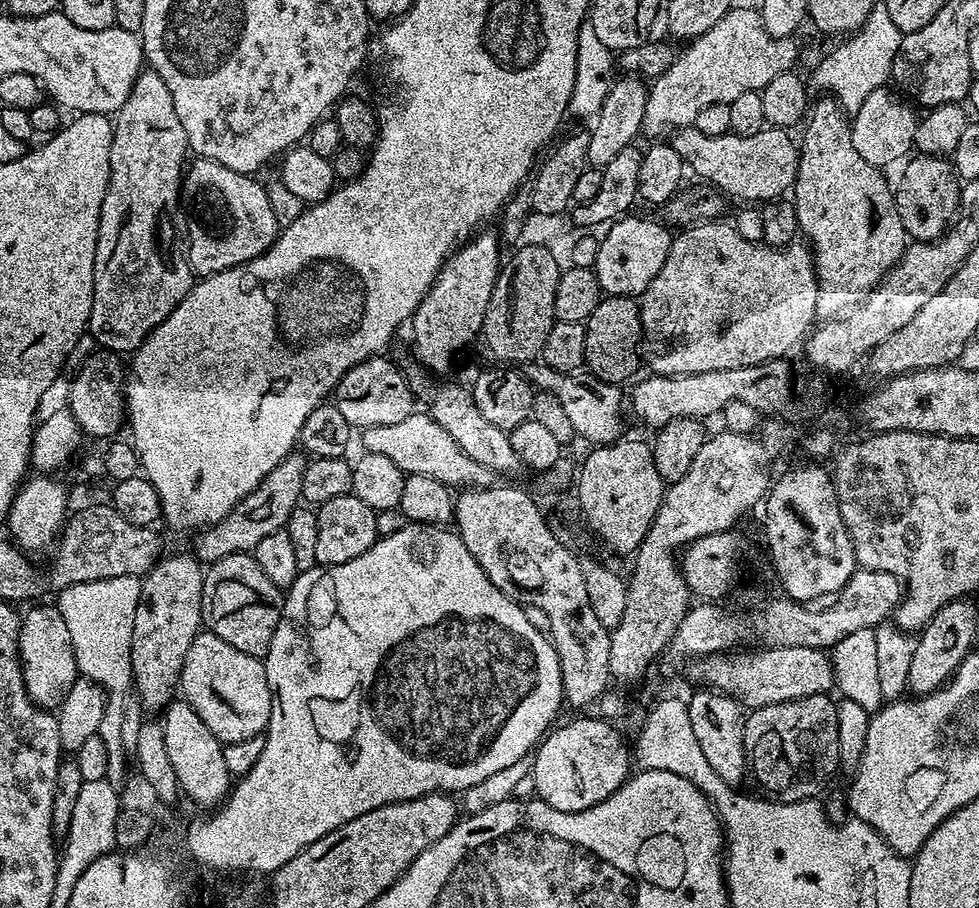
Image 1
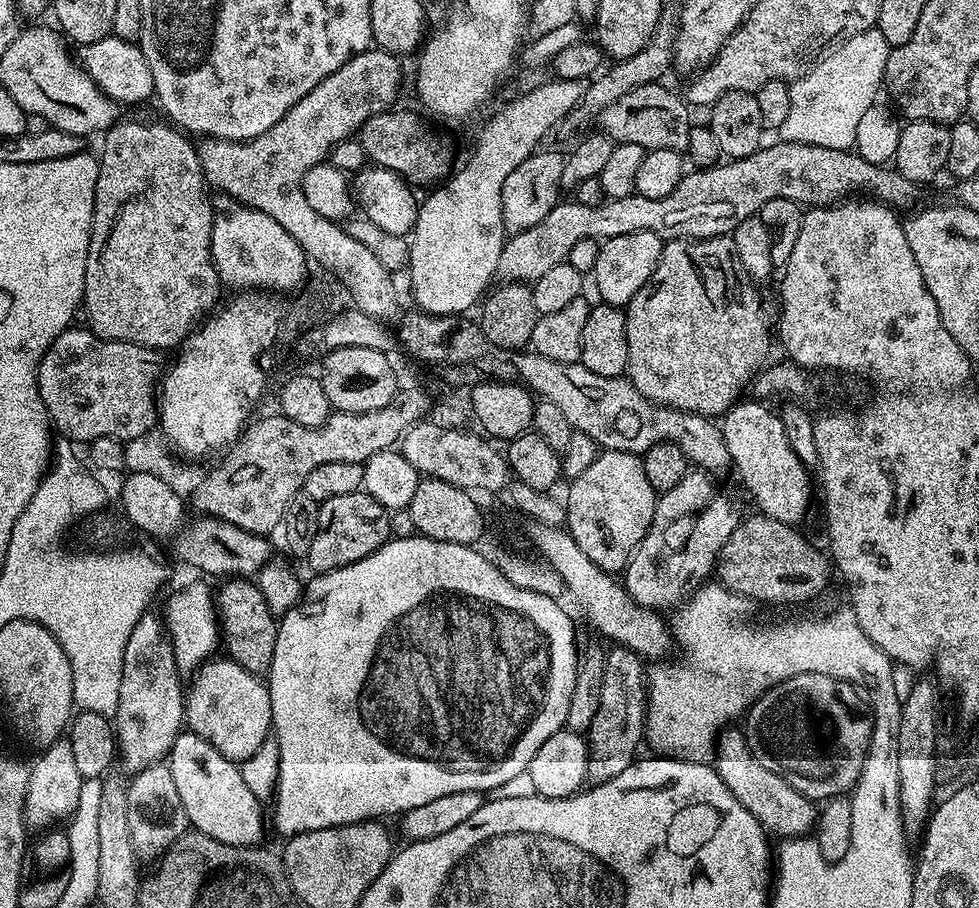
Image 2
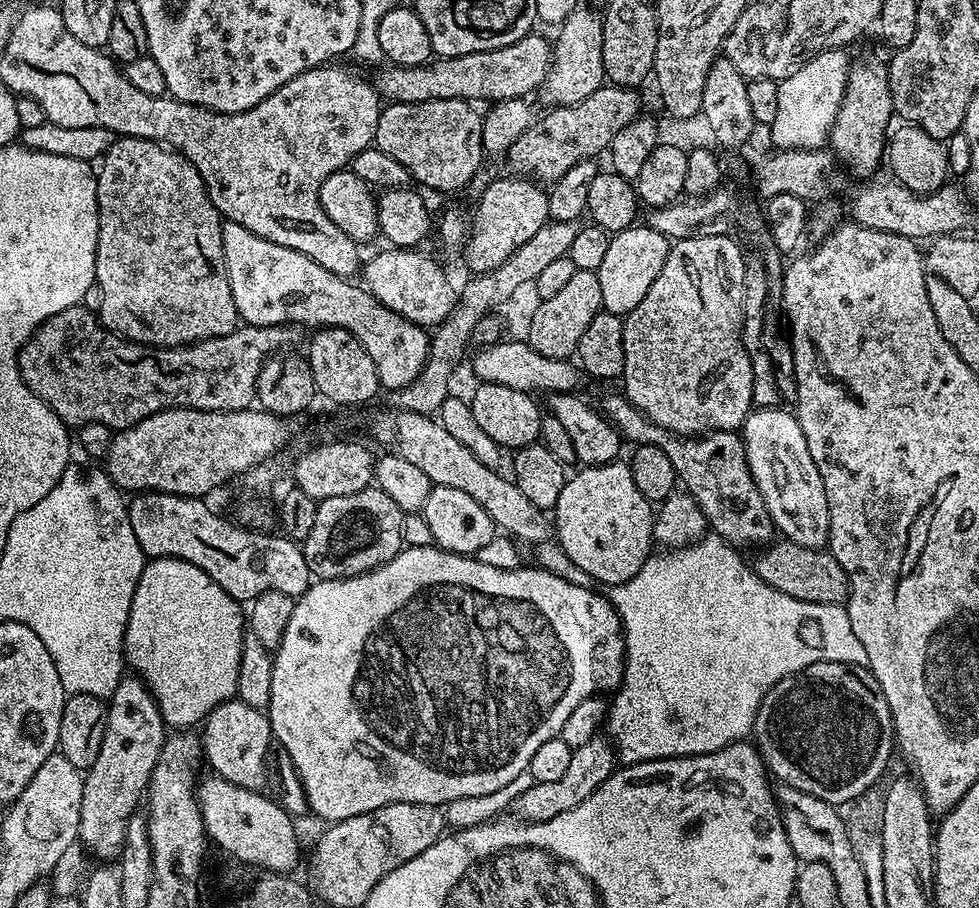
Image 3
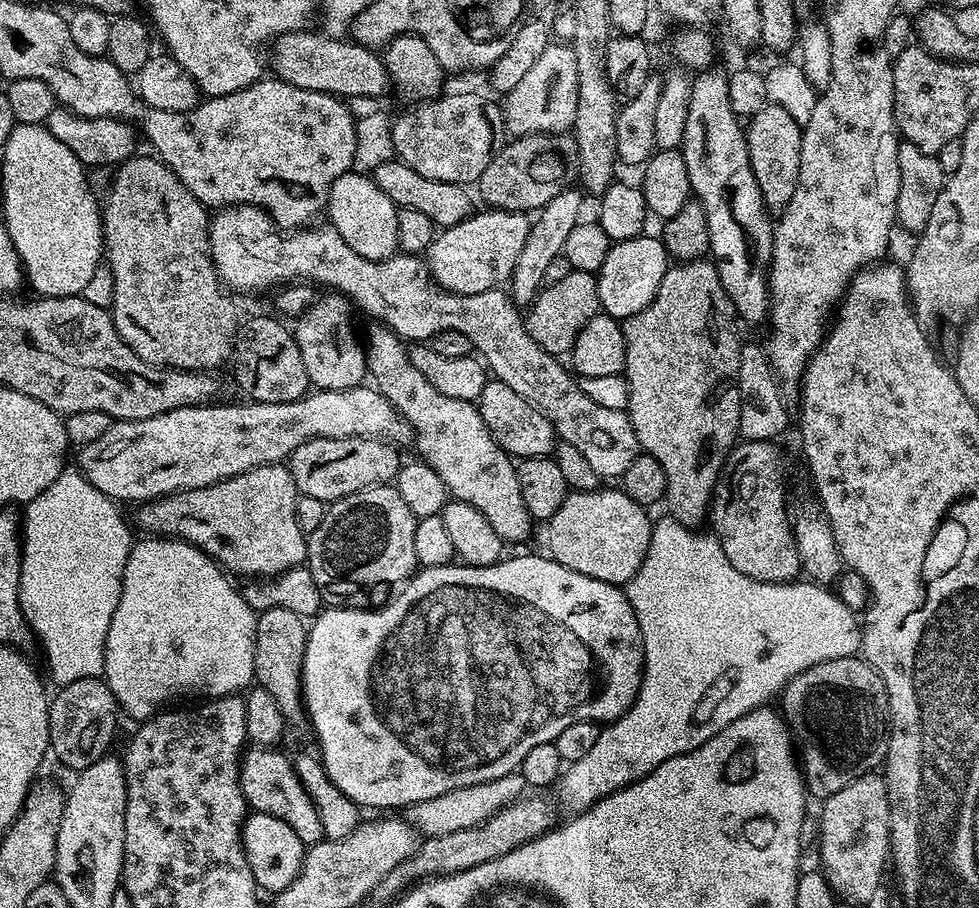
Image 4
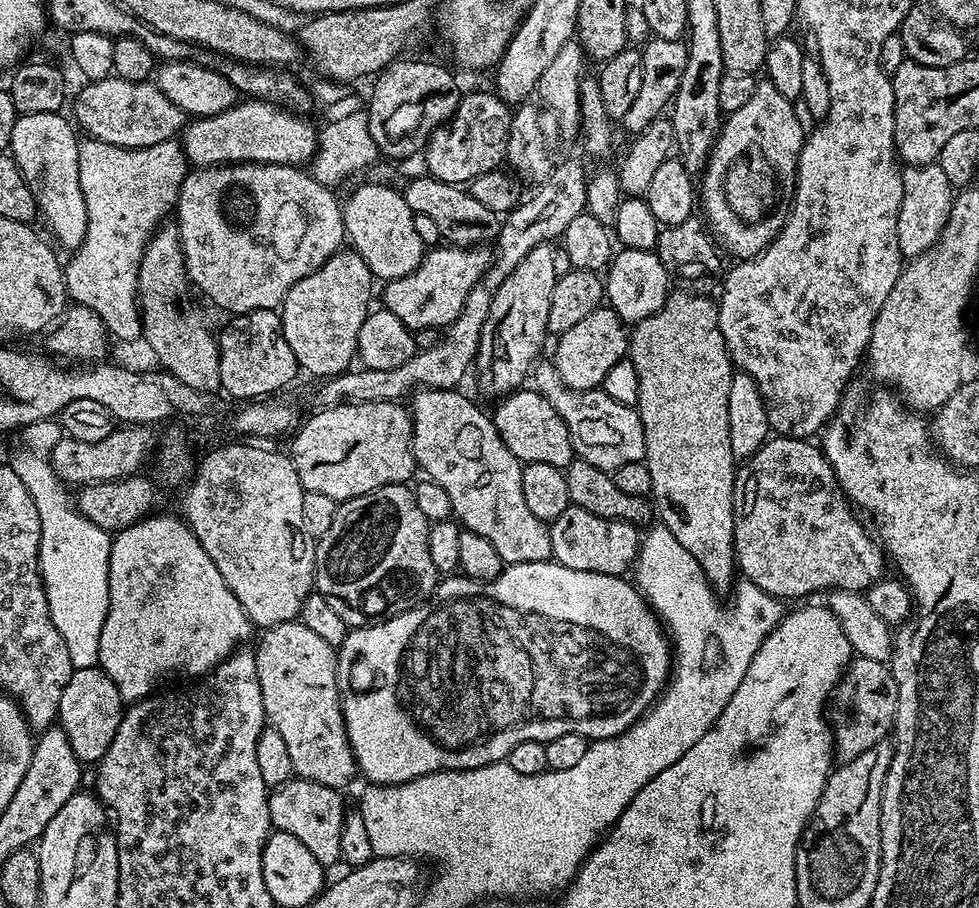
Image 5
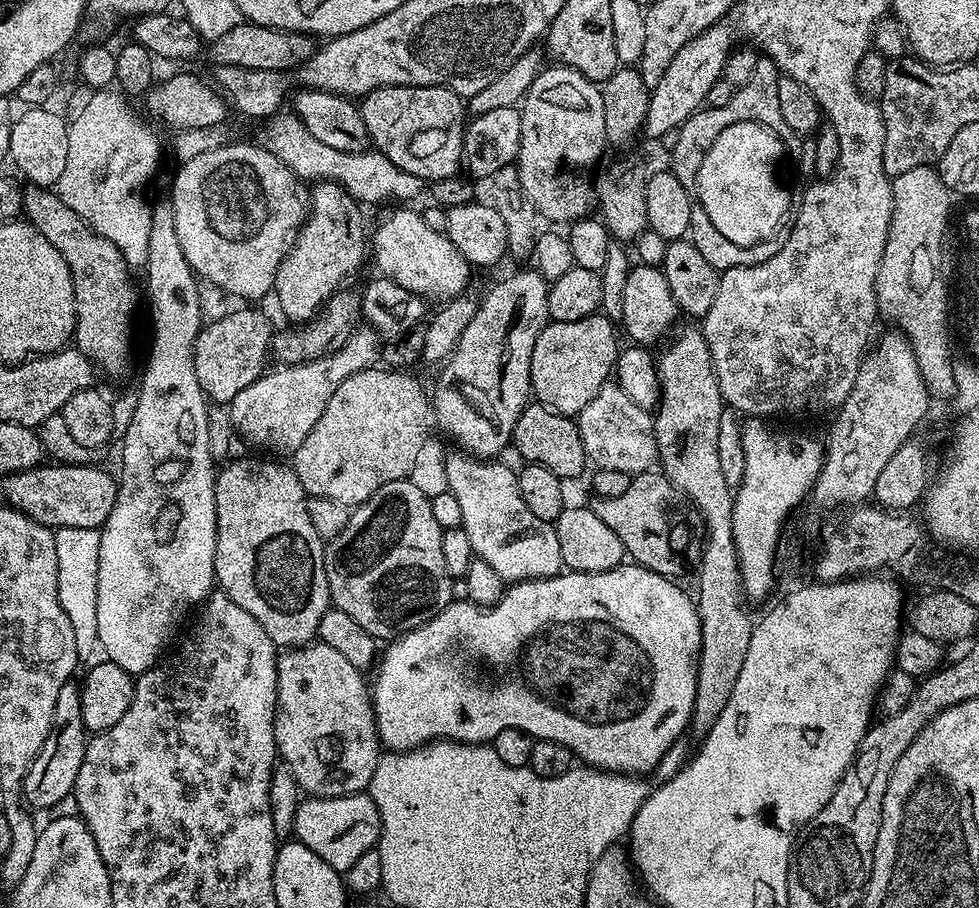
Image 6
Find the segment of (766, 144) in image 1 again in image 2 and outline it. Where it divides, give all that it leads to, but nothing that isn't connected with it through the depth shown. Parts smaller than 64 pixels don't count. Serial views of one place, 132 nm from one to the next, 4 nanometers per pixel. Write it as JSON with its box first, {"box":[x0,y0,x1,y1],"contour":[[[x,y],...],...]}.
{"box":[598,83,694,153],"contour":[[[650,83],[640,85],[628,94],[623,94],[622,98],[612,102],[602,110],[598,124],[604,135],[609,136],[616,144],[633,144],[642,146],[644,149],[657,148],[658,150],[674,150],[675,152],[687,153],[690,142],[690,130],[694,126],[694,120],[688,111],[689,105],[685,97],[676,92],[671,92],[668,88],[663,88],[663,83]]]}

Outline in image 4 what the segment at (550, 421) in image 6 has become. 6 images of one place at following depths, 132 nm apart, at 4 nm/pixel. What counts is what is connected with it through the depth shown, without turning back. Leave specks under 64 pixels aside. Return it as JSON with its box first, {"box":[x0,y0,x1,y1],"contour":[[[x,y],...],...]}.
{"box":[478,379,558,460],"contour":[[[489,379],[478,399],[478,407],[482,414],[482,422],[486,422],[486,430],[490,430],[494,442],[498,442],[500,449],[509,456],[529,460],[553,455],[558,437],[552,429],[552,423],[536,409],[529,397],[514,394],[514,390],[506,386],[506,382]]]}

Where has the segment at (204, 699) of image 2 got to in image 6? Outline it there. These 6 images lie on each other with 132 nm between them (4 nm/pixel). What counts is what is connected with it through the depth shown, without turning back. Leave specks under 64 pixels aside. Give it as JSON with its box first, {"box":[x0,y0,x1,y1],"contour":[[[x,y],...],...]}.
{"box":[295,792,380,874],"contour":[[[355,792],[352,796],[322,796],[301,799],[296,815],[295,839],[310,846],[322,862],[341,874],[350,870],[366,850],[380,843],[380,815],[371,796]]]}

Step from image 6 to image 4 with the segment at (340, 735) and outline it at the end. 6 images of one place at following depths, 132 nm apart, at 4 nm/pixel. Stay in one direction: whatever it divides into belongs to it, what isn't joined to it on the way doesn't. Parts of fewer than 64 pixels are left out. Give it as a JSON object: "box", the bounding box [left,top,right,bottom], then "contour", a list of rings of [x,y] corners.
{"box":[254,608,308,725],"contour":[[[271,608],[259,613],[256,618],[256,641],[254,642],[255,683],[270,690],[278,710],[282,710],[289,725],[305,723],[306,709],[302,695],[304,678],[304,651],[308,641],[305,617],[290,614],[290,610]]]}

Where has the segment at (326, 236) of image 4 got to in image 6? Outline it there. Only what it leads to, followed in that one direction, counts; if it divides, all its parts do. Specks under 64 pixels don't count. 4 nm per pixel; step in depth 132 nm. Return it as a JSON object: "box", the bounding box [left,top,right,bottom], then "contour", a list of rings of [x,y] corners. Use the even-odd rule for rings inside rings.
{"box":[170,143,657,476],"contour":[[[244,143],[228,144],[183,161],[172,180],[170,199],[176,211],[174,226],[178,230],[178,243],[197,277],[201,281],[209,280],[214,287],[232,296],[241,296],[244,299],[241,301],[260,302],[256,300],[273,291],[278,266],[284,261],[290,241],[304,223],[310,192],[307,187],[303,188],[301,178],[270,150],[259,143]],[[604,384],[602,390],[598,390],[598,394],[590,398],[590,402],[586,402],[578,417],[578,423],[582,434],[582,446],[589,461],[596,468],[622,470],[635,476],[649,471],[657,463],[653,413],[633,402],[619,384]]]}

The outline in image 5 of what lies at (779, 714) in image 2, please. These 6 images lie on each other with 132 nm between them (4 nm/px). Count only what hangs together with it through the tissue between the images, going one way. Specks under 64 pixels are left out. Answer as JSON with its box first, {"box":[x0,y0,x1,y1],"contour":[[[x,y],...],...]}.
{"box":[830,658,898,761],"contour":[[[856,658],[844,669],[844,675],[836,684],[836,691],[830,697],[830,727],[834,741],[834,752],[841,761],[853,760],[862,754],[862,750],[870,750],[874,742],[885,739],[893,731],[898,706],[898,686],[894,682],[891,667],[883,660]]]}

